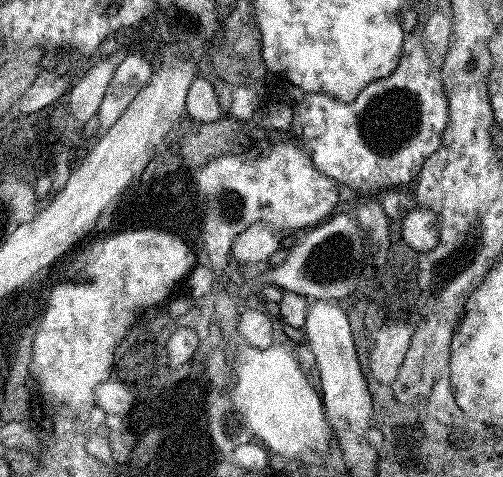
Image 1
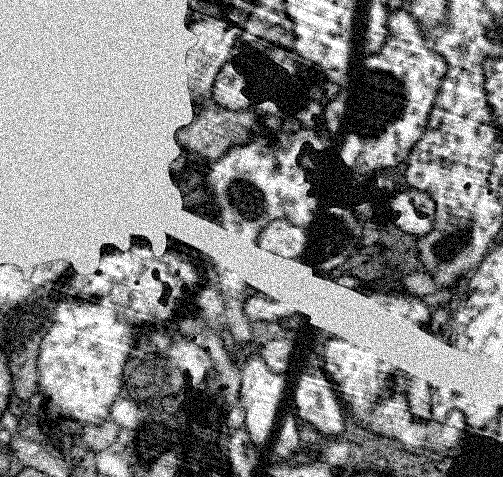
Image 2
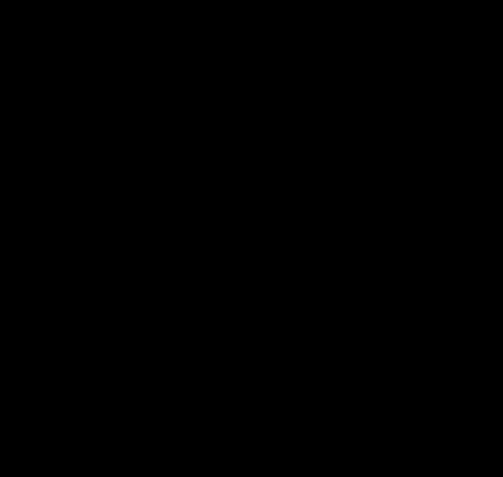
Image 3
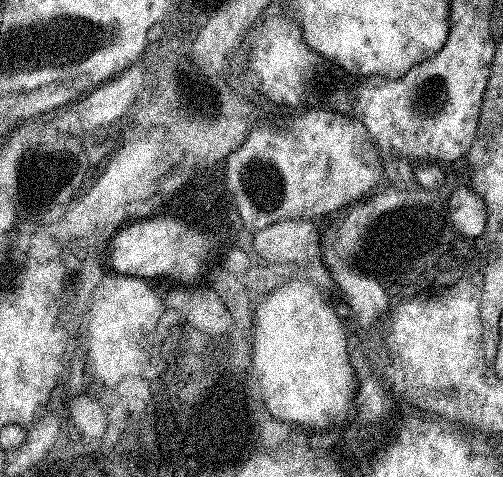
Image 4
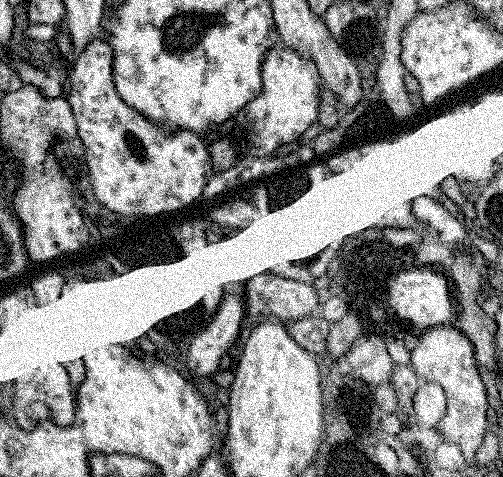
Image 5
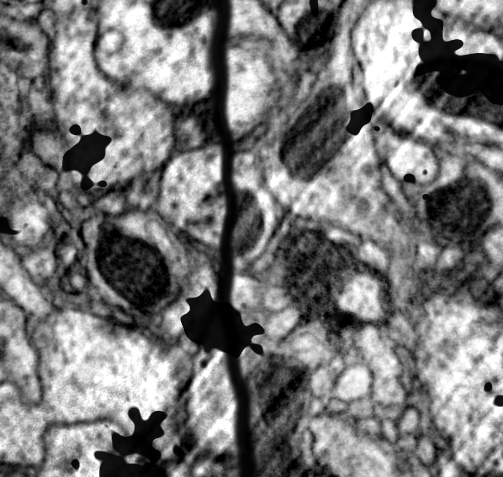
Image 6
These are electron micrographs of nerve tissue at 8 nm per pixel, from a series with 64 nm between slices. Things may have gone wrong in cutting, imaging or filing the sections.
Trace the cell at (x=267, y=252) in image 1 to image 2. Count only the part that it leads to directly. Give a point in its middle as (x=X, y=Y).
(x=283, y=243)

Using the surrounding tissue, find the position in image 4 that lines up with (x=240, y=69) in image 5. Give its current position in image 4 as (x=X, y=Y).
(x=324, y=16)

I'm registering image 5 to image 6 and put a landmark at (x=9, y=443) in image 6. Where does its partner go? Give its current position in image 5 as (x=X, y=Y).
(x=47, y=463)

